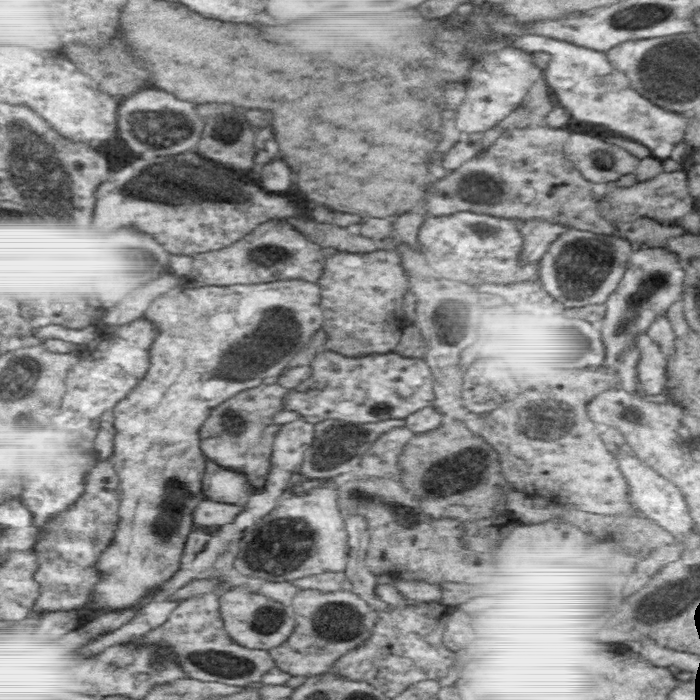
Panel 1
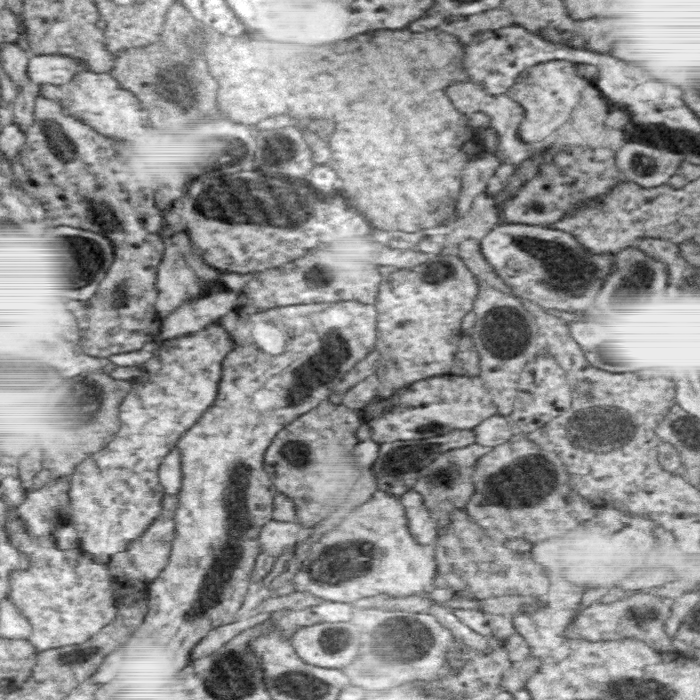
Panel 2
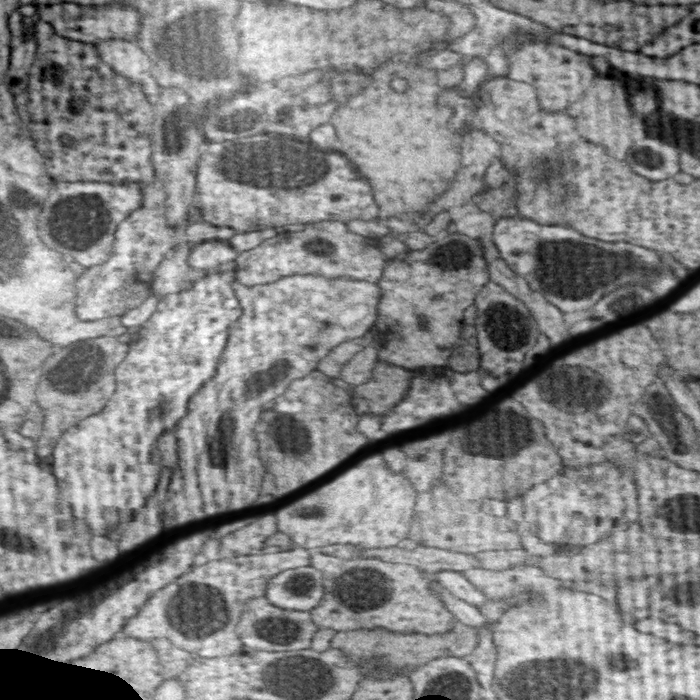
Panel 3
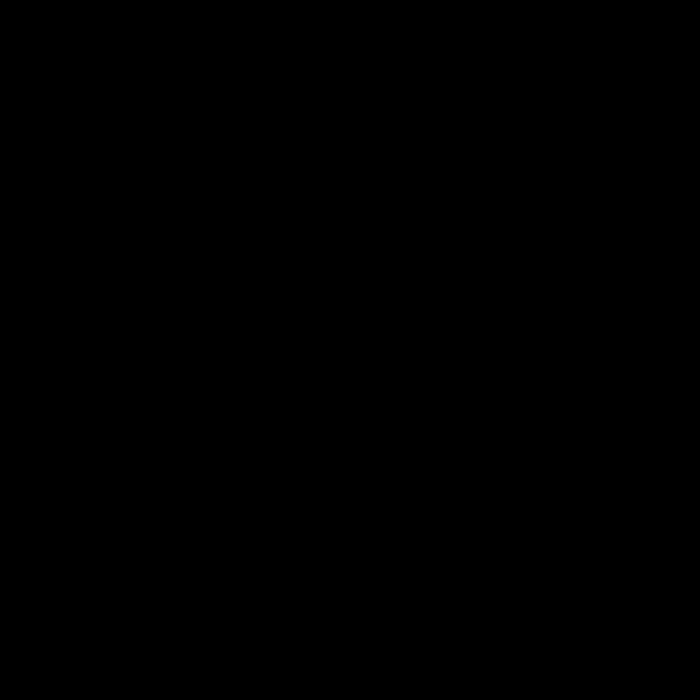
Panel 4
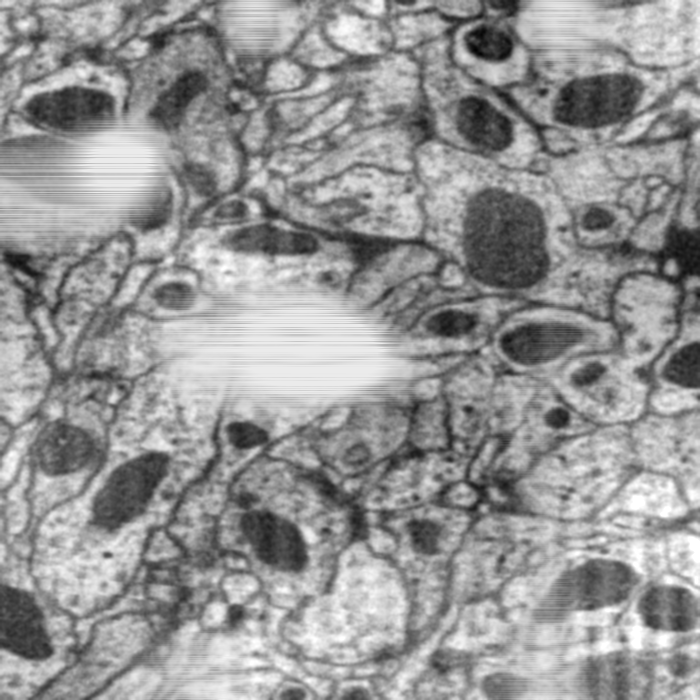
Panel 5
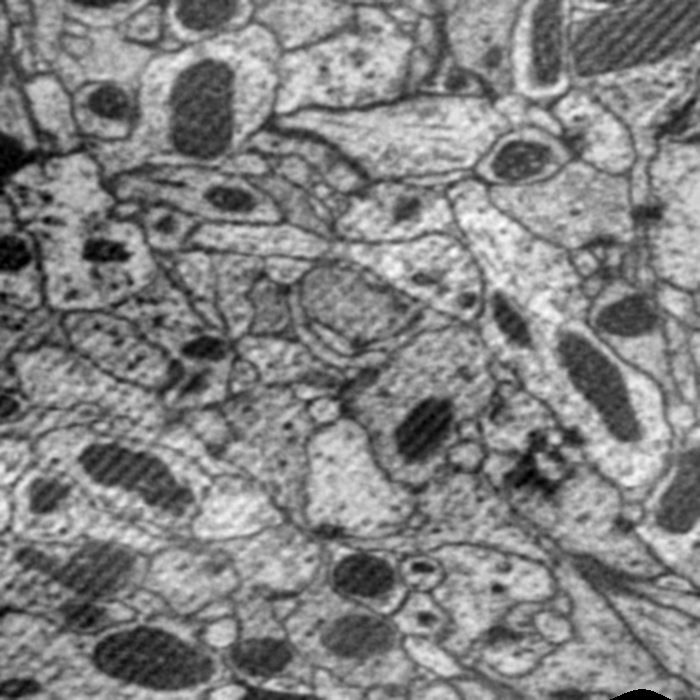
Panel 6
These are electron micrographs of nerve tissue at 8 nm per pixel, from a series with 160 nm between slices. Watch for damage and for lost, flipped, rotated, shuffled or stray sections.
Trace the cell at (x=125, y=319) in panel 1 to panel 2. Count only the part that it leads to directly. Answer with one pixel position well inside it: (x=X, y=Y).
(x=193, y=317)

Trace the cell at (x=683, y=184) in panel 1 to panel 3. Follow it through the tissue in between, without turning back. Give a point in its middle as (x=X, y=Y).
(x=560, y=179)

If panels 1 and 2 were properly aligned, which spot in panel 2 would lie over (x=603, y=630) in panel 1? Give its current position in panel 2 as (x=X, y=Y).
(x=668, y=639)

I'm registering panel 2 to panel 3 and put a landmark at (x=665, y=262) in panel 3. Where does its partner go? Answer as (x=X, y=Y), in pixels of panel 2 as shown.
(x=662, y=260)

